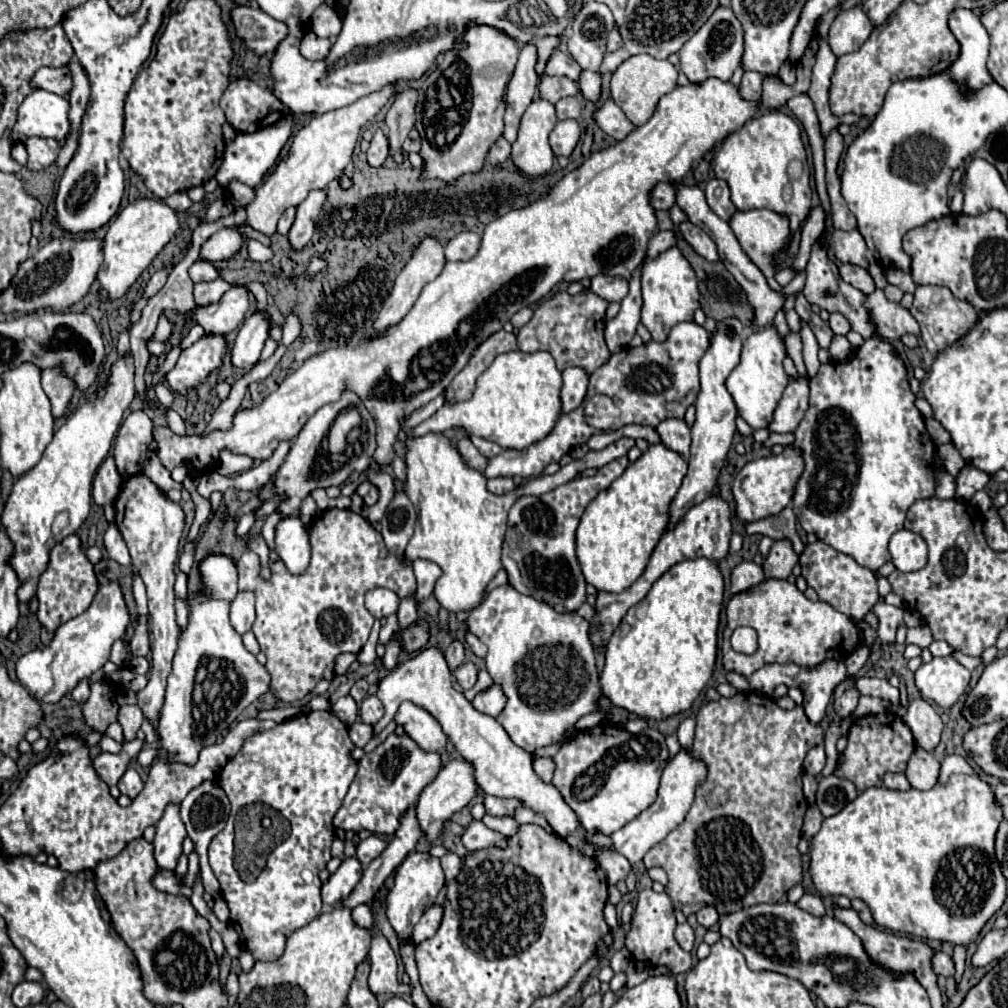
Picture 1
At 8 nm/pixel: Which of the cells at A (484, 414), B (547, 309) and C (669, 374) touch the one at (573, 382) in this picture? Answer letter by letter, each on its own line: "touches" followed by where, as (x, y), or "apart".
A: touches (559, 393)
B: touches (577, 367)
C: touches (586, 387)

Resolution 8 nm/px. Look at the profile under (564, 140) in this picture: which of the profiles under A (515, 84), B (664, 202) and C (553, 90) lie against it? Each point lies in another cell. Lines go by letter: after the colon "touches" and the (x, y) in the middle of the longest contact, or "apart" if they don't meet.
A: apart
B: apart
C: apart

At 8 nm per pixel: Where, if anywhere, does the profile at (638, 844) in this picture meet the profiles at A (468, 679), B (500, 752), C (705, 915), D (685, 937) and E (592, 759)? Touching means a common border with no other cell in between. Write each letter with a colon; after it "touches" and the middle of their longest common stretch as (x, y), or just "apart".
A: apart
B: touches (619, 852)
C: apart
D: apart
E: touches (648, 805)

